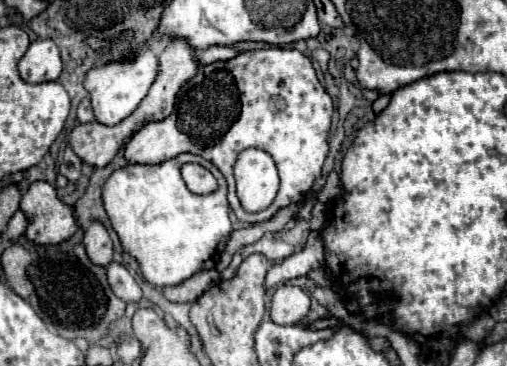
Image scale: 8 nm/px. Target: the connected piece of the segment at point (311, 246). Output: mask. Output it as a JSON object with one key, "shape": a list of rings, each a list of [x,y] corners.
{"shape":[[[312,231],[310,239],[302,251],[294,253],[292,257],[288,257],[282,263],[276,263],[268,269],[264,287],[270,289],[270,287],[276,287],[280,281],[308,275],[312,269],[318,269],[322,265],[324,265],[324,241],[320,239],[320,235],[316,231]]]}

